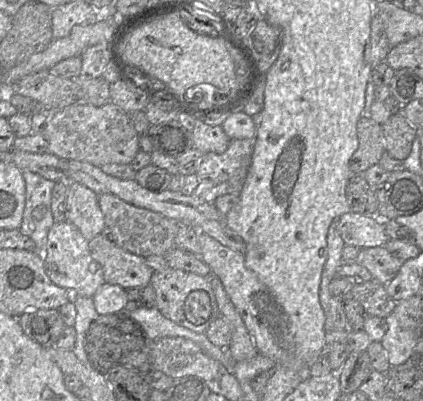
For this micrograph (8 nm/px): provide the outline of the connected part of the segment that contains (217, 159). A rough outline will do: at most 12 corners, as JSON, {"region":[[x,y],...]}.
{"region":[[254,139],[203,154],[192,195],[205,202],[240,193]]}

